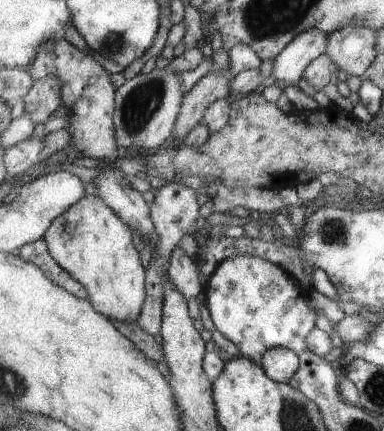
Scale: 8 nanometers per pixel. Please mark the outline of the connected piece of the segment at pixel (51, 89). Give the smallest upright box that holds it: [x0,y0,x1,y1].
[25,76,64,125]

